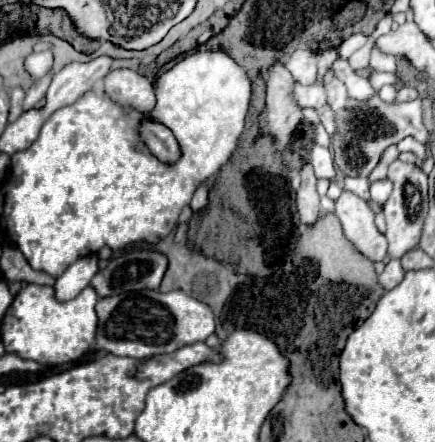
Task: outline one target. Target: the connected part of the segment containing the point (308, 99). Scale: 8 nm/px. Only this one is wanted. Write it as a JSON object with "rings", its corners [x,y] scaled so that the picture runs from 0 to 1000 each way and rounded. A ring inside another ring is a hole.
{"rings":[[[680,188],[671,219],[680,224],[680,233],[690,242],[740,242],[740,238],[749,238],[745,206],[731,201],[731,197],[722,197],[722,192],[717,197],[694,197],[694,192]]]}

